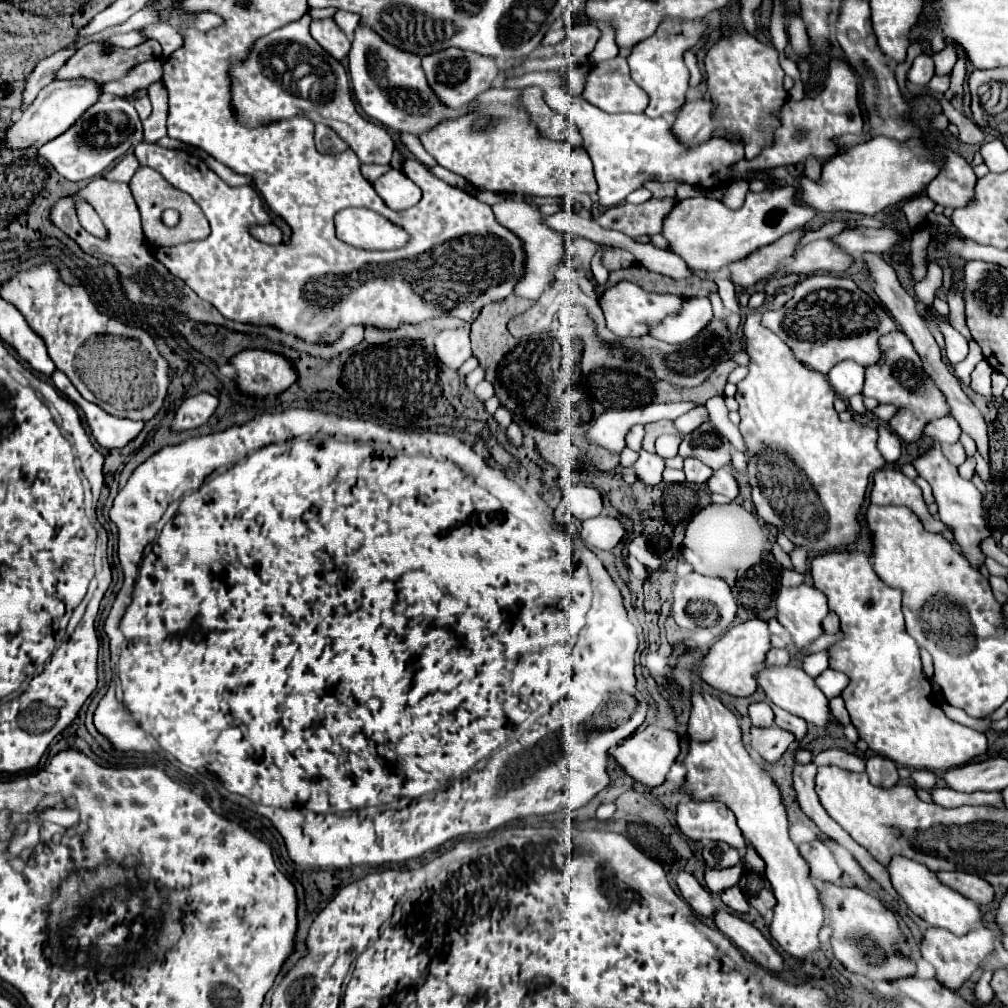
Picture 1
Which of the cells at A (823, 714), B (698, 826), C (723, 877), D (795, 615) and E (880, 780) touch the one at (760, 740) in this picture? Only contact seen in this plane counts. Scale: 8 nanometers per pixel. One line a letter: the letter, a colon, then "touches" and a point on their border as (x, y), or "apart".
A: apart
B: apart
C: apart
D: apart
E: apart

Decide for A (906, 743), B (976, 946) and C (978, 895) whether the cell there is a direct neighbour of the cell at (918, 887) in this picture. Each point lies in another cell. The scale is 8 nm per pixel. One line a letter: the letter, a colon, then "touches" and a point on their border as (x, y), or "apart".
A: apart
B: touches (956, 934)
C: touches (957, 891)

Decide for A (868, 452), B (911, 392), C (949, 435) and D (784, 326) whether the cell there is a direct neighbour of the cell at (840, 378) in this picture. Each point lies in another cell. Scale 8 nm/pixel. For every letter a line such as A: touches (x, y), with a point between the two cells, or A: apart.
A: touches (831, 385)
B: touches (864, 380)
C: apart
D: touches (844, 360)

